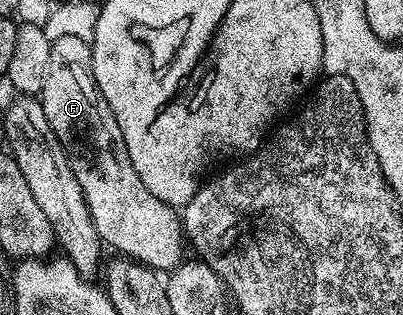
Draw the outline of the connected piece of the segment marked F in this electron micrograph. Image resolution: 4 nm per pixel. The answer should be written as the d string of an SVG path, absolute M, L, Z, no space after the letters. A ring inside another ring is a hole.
M64 35L51 41L47 78L43 78L39 99L51 130L67 154L67 162L75 174L75 182L79 182L85 195L89 217L95 224L102 245L109 247L110 244L117 251L114 253L137 260L161 274L168 273L182 263L182 217L170 204L159 202L159 198L155 198L155 194L151 194L147 186L143 186L139 174L135 174L135 166L131 166L131 154L127 154L127 142L123 142L123 130L119 130L119 122L115 122L115 114L111 106L107 106L93 77L93 49L86 37Z

